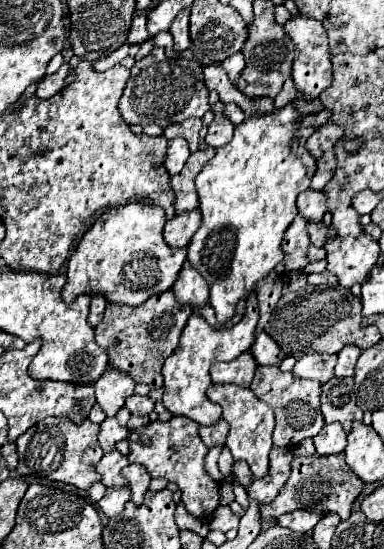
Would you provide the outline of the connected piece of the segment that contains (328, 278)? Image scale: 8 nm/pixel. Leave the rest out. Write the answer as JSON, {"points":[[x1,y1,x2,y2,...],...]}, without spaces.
{"points":[[324,271,324,273,318,273,318,275,308,275,308,283,310,285,330,285,330,287,334,287,334,285,338,285,338,277]]}

